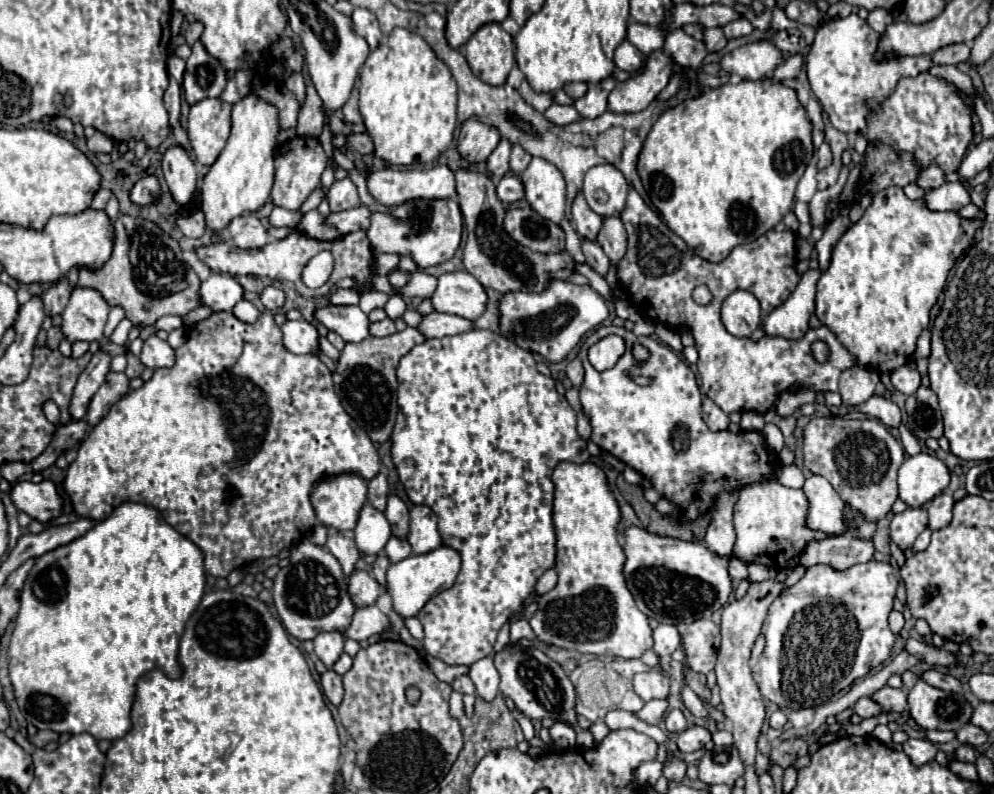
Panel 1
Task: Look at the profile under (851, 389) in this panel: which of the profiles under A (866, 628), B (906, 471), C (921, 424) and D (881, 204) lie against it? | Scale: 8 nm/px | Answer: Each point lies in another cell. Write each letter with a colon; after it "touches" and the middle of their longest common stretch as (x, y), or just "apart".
A: apart
B: apart
C: apart
D: touches (867, 368)

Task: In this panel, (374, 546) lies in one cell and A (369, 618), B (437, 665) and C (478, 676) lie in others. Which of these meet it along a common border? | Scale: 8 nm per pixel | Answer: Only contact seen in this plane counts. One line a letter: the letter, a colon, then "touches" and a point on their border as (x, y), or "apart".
A: apart
B: apart
C: apart

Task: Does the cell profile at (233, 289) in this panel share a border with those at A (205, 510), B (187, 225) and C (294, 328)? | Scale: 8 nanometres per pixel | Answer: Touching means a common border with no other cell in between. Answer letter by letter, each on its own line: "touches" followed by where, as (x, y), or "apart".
A: touches (222, 310)
B: apart
C: apart

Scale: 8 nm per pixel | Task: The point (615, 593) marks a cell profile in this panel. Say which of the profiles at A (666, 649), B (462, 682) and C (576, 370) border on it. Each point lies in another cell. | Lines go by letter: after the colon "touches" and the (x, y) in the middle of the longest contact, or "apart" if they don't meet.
A: touches (653, 639)
B: apart
C: apart

